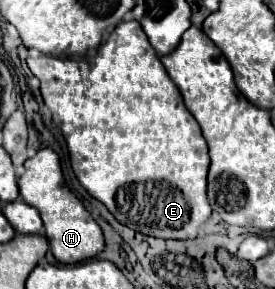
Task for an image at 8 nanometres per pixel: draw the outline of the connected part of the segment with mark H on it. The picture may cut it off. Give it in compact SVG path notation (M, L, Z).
M42 148L36 152L34 158L28 158L24 162L24 168L26 172L18 180L20 196L24 202L28 202L40 212L44 228L46 228L46 238L48 238L54 258L62 264L78 264L78 262L98 256L104 250L102 230L92 220L90 212L86 212L82 202L66 186L58 154L50 148Z

